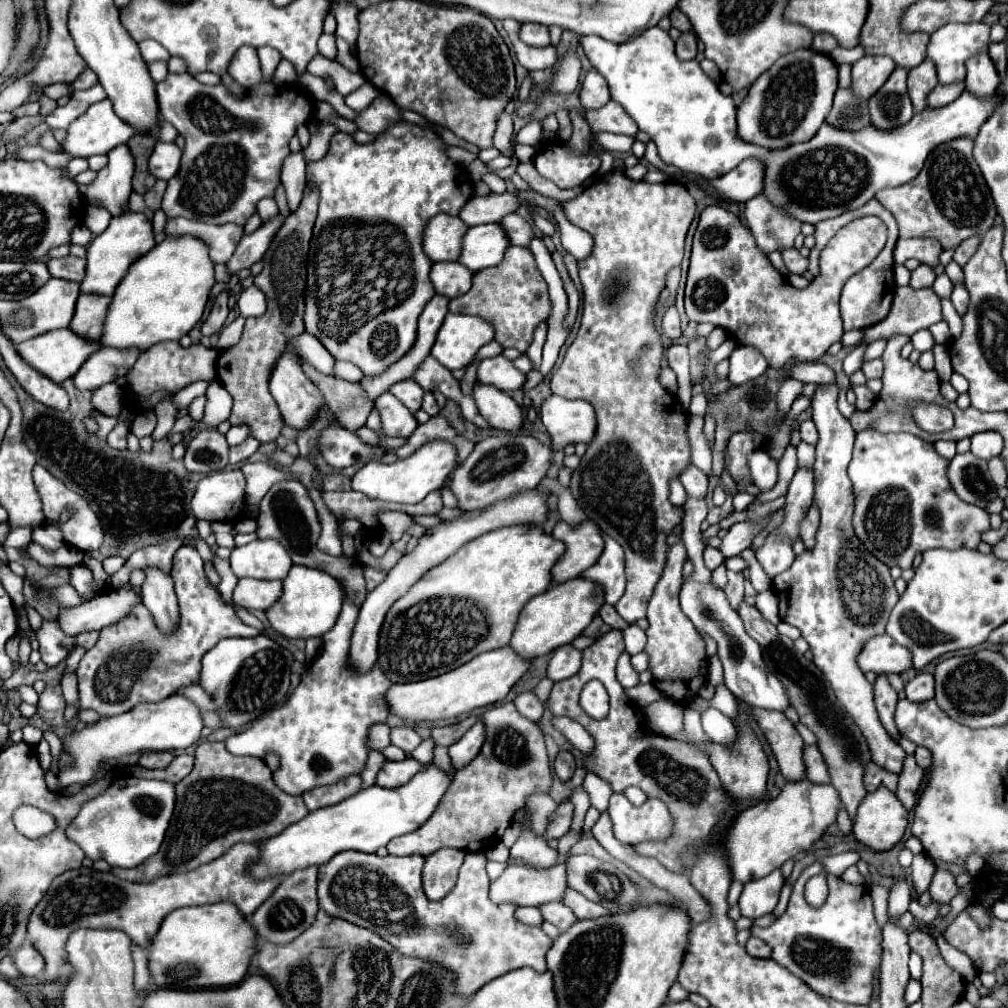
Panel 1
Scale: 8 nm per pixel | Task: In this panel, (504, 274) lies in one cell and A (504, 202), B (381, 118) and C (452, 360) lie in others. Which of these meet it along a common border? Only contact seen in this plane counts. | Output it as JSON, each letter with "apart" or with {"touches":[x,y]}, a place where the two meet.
{"A":"apart","B":"apart","C":{"touches":[477,316]}}

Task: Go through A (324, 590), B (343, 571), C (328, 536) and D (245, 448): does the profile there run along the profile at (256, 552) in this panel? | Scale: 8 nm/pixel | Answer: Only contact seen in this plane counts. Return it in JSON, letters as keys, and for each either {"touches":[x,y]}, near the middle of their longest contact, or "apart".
{"A":{"touches":[288,572]},"B":{"touches":[281,545]},"C":"apart","D":"apart"}

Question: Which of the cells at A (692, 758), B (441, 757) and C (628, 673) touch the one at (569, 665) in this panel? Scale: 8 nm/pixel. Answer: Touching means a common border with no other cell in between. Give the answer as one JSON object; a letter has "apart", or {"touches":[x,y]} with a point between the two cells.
{"A":{"touches":[573,674]},"B":"apart","C":"apart"}

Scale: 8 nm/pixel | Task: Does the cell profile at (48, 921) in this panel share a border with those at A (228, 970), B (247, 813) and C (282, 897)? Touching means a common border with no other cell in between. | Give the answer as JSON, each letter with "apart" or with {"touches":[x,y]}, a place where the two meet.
{"A":{"touches":[197,905]},"B":{"touches":[182,872]},"C":{"touches":[266,899]}}

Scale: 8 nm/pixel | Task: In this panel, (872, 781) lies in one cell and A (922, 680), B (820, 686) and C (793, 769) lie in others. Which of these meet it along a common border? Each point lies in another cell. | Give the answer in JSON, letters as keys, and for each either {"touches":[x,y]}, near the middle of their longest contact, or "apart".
{"A":"apart","B":{"touches":[863,778]},"C":"apart"}

